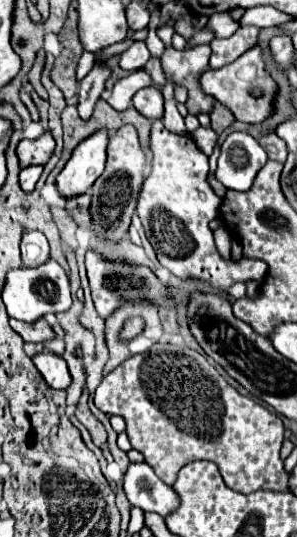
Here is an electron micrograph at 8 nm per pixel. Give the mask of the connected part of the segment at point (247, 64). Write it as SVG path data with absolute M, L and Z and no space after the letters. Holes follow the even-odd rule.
M257 45L246 51L245 55L241 55L237 61L225 65L221 69L205 71L203 87L205 87L205 93L213 95L217 101L227 105L237 121L245 121L245 123L259 123L271 115L271 103L273 103L273 95L277 89L275 81L265 73L262 50ZM253 89L259 89L261 95L255 97Z

